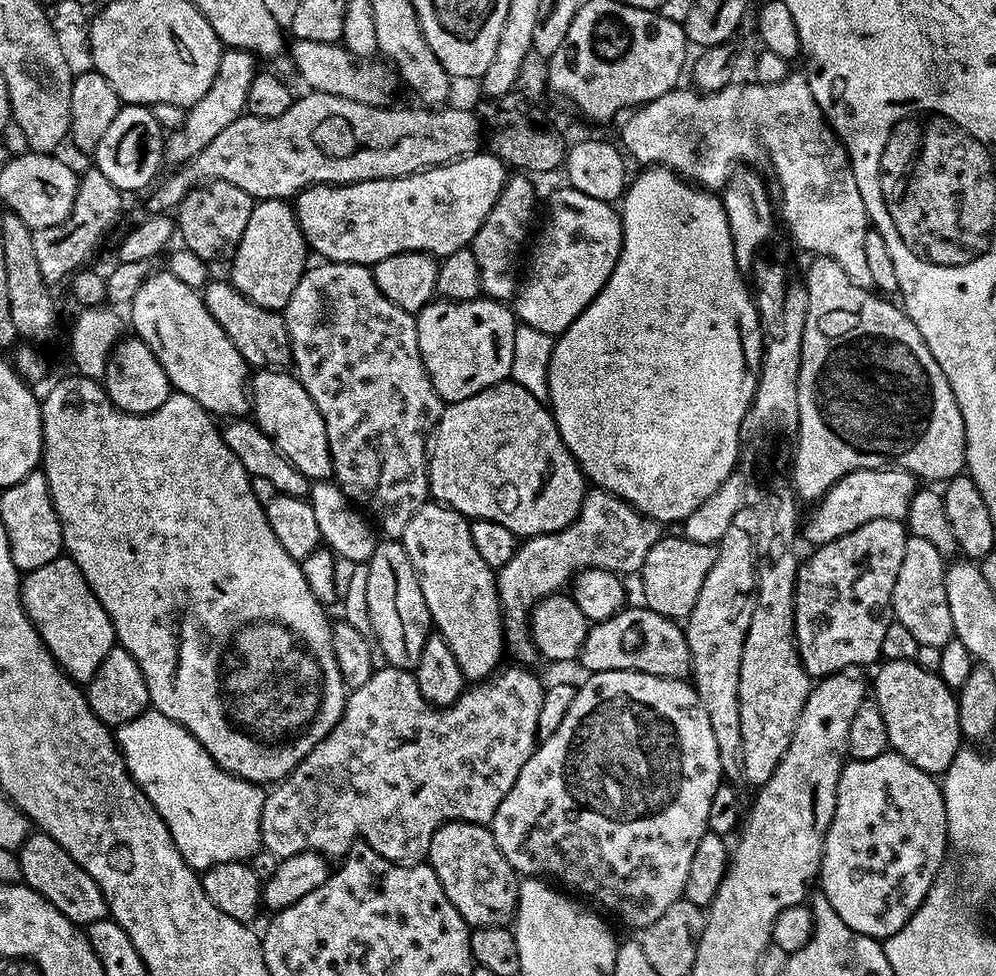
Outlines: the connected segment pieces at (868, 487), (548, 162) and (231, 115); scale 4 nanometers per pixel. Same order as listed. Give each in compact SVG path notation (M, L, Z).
M863 468L851 472L841 478L815 505L812 517L802 524L802 536L819 546L826 542L834 542L834 538L842 538L842 534L850 534L850 530L858 530L858 526L866 526L866 522L878 518L907 521L910 502L918 487L917 477L905 468Z
M518 93L486 98L476 106L477 115L487 126L489 153L498 157L507 167L526 174L548 174L559 167L561 169L567 161L568 142L554 127L548 125L543 112L536 105Z
M243 48L221 51L218 72L214 74L214 82L210 82L210 90L206 90L206 94L202 94L198 102L190 105L184 113L181 125L164 137L163 163L169 169L175 170L202 154L202 150L206 150L206 146L210 146L210 142L214 142L214 138L218 138L218 134L222 134L222 130L230 126L230 122L245 115L246 93L250 90L250 82L254 82L258 71L256 63L257 57L253 53L245 52Z

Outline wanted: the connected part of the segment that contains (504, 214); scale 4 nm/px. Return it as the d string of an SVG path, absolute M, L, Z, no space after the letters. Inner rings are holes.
M512 174L504 181L502 194L490 210L486 222L474 234L470 245L474 258L478 258L478 270L482 274L482 293L489 300L508 302L517 295L516 263L520 260L520 251L528 240L528 231L532 228L532 215L536 212L536 188L524 174Z

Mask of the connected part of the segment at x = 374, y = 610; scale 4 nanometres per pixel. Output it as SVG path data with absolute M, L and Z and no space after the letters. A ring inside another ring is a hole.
M396 538L381 539L367 565L368 576L362 581L362 587L366 590L375 647L391 667L415 670L433 623L414 566L410 566L403 543Z

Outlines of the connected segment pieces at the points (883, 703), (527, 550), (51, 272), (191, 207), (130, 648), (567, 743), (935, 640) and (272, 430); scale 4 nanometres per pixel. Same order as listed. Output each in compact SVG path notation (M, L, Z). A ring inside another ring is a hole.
M889 660L881 663L876 670L874 699L886 722L891 751L905 756L923 772L947 772L962 746L956 692L939 674L910 660Z
M589 487L576 520L557 532L527 537L517 547L514 558L496 572L496 593L500 595L500 615L504 622L504 643L513 661L524 666L538 660L532 641L532 607L542 598L559 593L572 577L588 568L601 568L617 574L639 573L654 542L662 538L657 520L642 515L638 509L605 488Z
M95 166L89 168L89 172L81 171L79 173L72 213L58 226L46 226L33 231L32 237L34 238L34 251L38 257L38 266L42 270L42 278L49 286L56 286L59 280L67 281L73 272L81 266L87 265L84 263L91 258L92 251L99 246L104 231L120 216L120 207L123 206L125 200L120 189L116 188L114 182L110 182L110 178L106 178L106 174L102 174L99 168Z
M205 180L191 188L174 212L174 224L179 239L180 236L184 239L181 240L183 247L209 262L231 261L238 250L238 242L242 242L246 222L250 222L253 203L253 196L246 194L246 190L238 190L238 186L230 186L230 182Z
M71 374L71 375L72 375L72 376L68 376L68 377L66 377L66 378L65 378L65 380L60 380L60 381L58 381L58 382L57 382L57 384L56 384L56 385L54 385L54 386L53 386L53 388L52 388L52 389L50 389L50 390L49 390L49 392L48 392L48 397L46 397L46 398L45 398L45 397L43 397L43 400L42 400L42 403L41 403L41 405L40 405L40 413L41 413L41 414L42 414L42 438L43 438L43 439L44 439L44 454L43 454L43 457L42 457L42 470L43 470L43 471L44 471L44 473L45 473L45 474L46 474L46 482L47 482L47 483L48 483L48 485L49 485L49 486L50 486L50 498L51 498L51 499L52 499L52 505L53 505L53 506L54 506L54 510L55 510L55 511L56 511L56 513L57 513L57 514L58 514L58 518L59 518L59 519L60 519L60 525L61 525L61 526L62 526L62 538L63 538L63 539L64 539L64 552L65 552L65 553L67 553L67 555L69 555L69 556L71 556L71 558L72 558L72 560L73 560L73 562L74 562L74 563L76 563L76 564L77 564L77 565L78 565L78 566L79 566L79 568L80 568L80 569L81 569L81 570L82 570L82 574L83 574L83 575L84 575L84 577L85 577L85 578L86 578L86 582L87 582L87 583L88 583L88 585L89 585L89 586L90 586L90 590L94 590L94 594L95 594L95 595L96 595L96 597L97 597L97 598L98 598L98 602L102 602L102 606L103 606L103 607L104 607L104 609L105 609L105 610L106 610L106 614L107 614L107 615L108 615L108 617L109 617L109 618L110 618L110 622L111 622L111 623L112 623L112 625L113 625L113 626L114 626L114 630L115 630L115 631L116 631L116 639L117 639L117 641L118 641L118 644L119 644L119 647L122 647L122 648L124 648L124 649L126 649L126 651L128 651L128 653L129 653L129 654L130 654L130 655L131 655L131 656L132 656L132 657L133 657L133 658L134 658L134 662L138 662L138 666L139 666L139 667L140 667L140 669L141 669L141 670L142 670L142 674L143 674L143 675L144 675L144 677L145 677L145 678L146 678L146 690L147 690L147 691L148 691L148 703L149 703L149 705L151 705L151 707L153 707L153 708L156 708L156 709L157 709L157 710L158 710L158 711L160 711L160 712L161 712L161 713L162 713L162 714L166 714L166 718L170 718L170 719L171 719L171 720L173 720L173 721L174 721L174 722L178 722L178 723L179 723L179 724L181 724L181 726L182 726L182 727L183 727L183 728L185 728L185 729L186 729L186 730L187 730L187 732L189 732L189 733L190 733L190 735L192 735L192 737L194 737L194 739L195 739L195 740L197 740L197 742L198 742L198 743L199 743L199 744L200 744L200 745L202 745L202 747L204 747L204 749L205 749L205 750L206 750L206 754L210 754L210 758L214 758L214 762L215 762L215 763L216 763L216 764L217 764L217 766L219 766L219 768L221 768L221 769L222 769L222 770L226 770L226 771L227 771L227 772L229 772L229 773L230 773L230 774L231 774L231 776L237 776L237 777L239 777L239 779L240 779L240 780L248 780L248 781L249 781L249 782L251 782L251 784L259 784L259 785L261 785L261 786L272 786L272 785L275 785L275 784L276 784L276 783L277 783L277 782L279 782L279 781L281 781L281 780L284 780L284 779L285 779L285 778L286 778L286 777L288 777L288 775L289 775L289 774L290 774L290 773L291 773L291 772L293 772L293 770L294 770L294 769L296 769L296 768L297 768L297 767L298 767L298 766L299 766L299 764L300 764L300 763L301 763L301 762L303 762L303 761L304 761L304 760L305 760L305 759L306 759L306 757L307 757L307 756L308 756L308 755L309 755L309 754L310 754L310 750L314 750L314 746L318 746L318 742L322 742L322 738L326 738L326 734L330 734L330 730L334 730L334 726L335 726L335 725L336 725L336 723L337 723L337 722L338 722L338 718L342 718L342 710L343 710L343 709L344 709L344 702L345 702L345 699L346 699L346 689L345 689L345 686L344 686L344 679L343 679L343 678L342 678L342 674L341 674L341 673L340 673L340 671L339 671L339 670L338 670L338 664L337 664L337 662L336 662L336 659L335 659L335 658L334 658L334 646L333 646L333 645L332 645L332 624L331 624L331 623L330 623L330 619L329 619L329 620L328 620L328 616L327 616L327 614L326 614L326 613L324 613L324 612L327 612L327 611L326 611L326 608L325 608L325 605L322 605L322 604L320 604L320 603L319 603L319 602L318 602L318 598L314 598L314 594L310 594L310 586L306 586L306 578L305 578L305 577L304 577L304 575L303 575L303 574L302 574L302 570L301 570L301 569L300 569L300 561L298 561L298 560L295 560L295 559L294 559L294 558L290 558L290 554L286 554L286 550L282 550L282 542L278 542L278 538L274 538L274 530L270 530L270 522L266 522L266 514L265 514L265 513L264 513L264 505L263 505L263 504L260 504L260 503L259 503L259 502L258 502L258 498L254 498L254 490L253 490L253 489L252 489L252 477L251 477L251 476L249 476L249 475L247 475L247 474L246 474L246 473L245 473L245 470L244 470L244 467L243 467L243 466L242 466L242 462L238 462L238 458L234 458L234 450L230 450L230 446L226 446L226 442L225 442L225 441L224 441L224 433L223 433L223 431L221 431L221 429L220 429L220 428L219 428L219 427L218 427L218 424L217 424L217 421L216 421L216 420L215 420L215 419L214 419L214 417L213 417L213 415L212 415L212 413L211 413L211 412L207 412L207 410L206 410L206 409L204 409L204 408L203 408L203 407L202 407L202 406L198 406L198 402L194 402L194 398L190 398L190 397L189 397L189 396L187 396L187 395L186 395L186 394L182 394L182 393L181 393L181 392L178 392L178 391L173 391L173 393L172 393L172 395L171 395L171 396L168 396L168 397L167 397L167 398L166 398L166 402L162 402L162 406L158 406L158 410L154 410L154 411L153 411L153 412L147 412L147 413L146 413L146 414L142 414L142 415L141 415L141 416L135 416L135 415L134 415L134 414L130 414L130 413L129 413L129 412L122 412L122 411L120 411L120 409L119 409L119 408L116 408L116 407L115 407L115 406L114 406L114 405L112 405L112 399L111 399L111 398L109 398L109 397L108 397L108 394L107 394L107 391L106 391L106 389L105 389L105 387L104 387L104 385L103 385L103 383L101 383L101 381L100 381L100 380L99 380L99 379L92 379L92 378L90 378L90 377L86 377L86 376L81 376L81 375L79 375L79 374ZM247 624L265 624L265 626L266 626L266 627L268 627L268 628L272 628L272 627L274 627L274 626L275 626L275 624L276 624L276 629L274 629L274 630L273 630L273 632L271 632L271 630L270 630L270 629L268 629L268 628L264 628L264 629L262 629L262 630L261 630L261 632L236 632L236 631L238 631L238 630L239 630L239 628L244 628L244 627L246 627L246 626L247 626Z
M626 670L594 672L587 679L584 685L580 684L577 687L576 697L570 704L565 718L562 719L562 724L558 726L557 732L539 741L526 766L522 766L522 774L518 774L510 794L502 798L502 806L498 806L490 829L513 873L523 874L528 878L551 878L557 885L573 893L581 892L576 893L581 897L589 896L593 900L591 901L593 905L601 904L596 906L605 913L613 912L622 923L629 924L630 927L636 928L635 930L643 930L646 926L650 926L650 922L656 921L669 906L674 906L674 902L683 897L686 873L690 871L690 858L694 858L698 838L702 838L708 827L710 798L714 798L714 790L718 790L718 786L722 783L718 745L714 743L714 730L710 730L710 718L706 718L706 710L695 688L687 679L671 680L654 674Z
M909 535L906 555L902 557L902 567L898 569L898 582L894 582L892 595L892 615L895 623L906 626L918 642L926 646L943 648L954 639L954 623L950 618L949 603L946 602L946 582L944 573L946 557L926 538Z
M260 370L250 380L250 412L254 422L278 446L278 450L302 474L306 474L309 482L327 481L332 476L332 459L330 458L330 438L326 438L326 422L322 414L318 414L318 406L314 406L314 398L306 394L295 375L288 370Z

